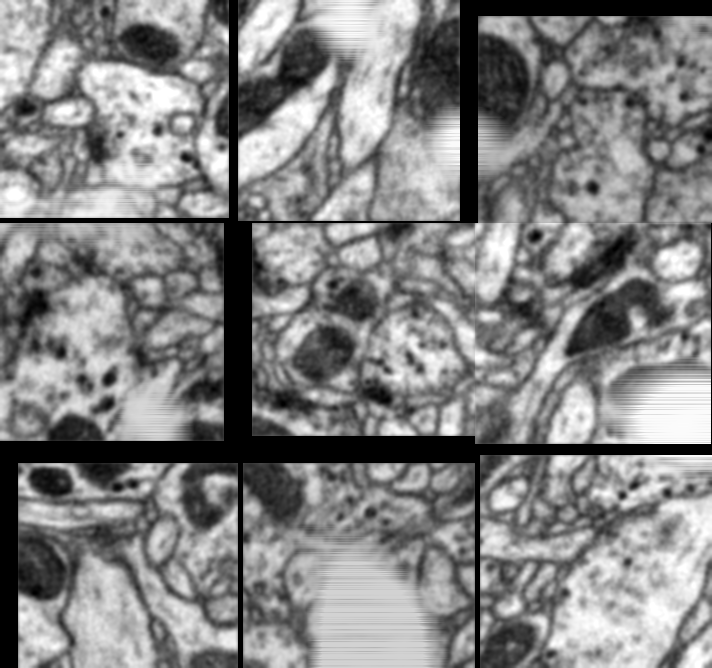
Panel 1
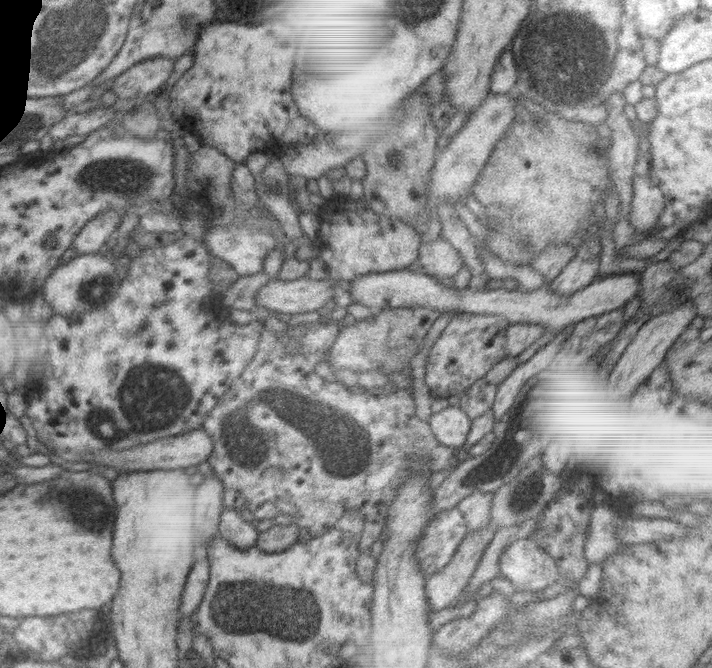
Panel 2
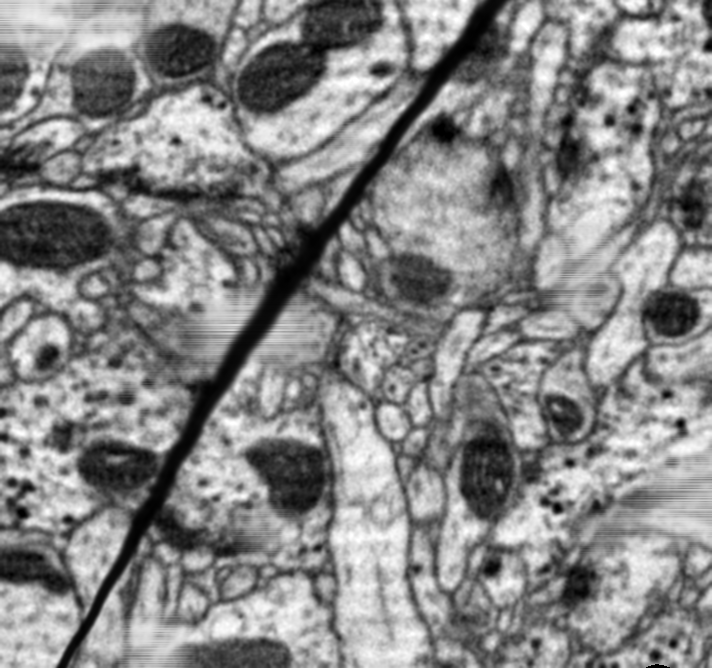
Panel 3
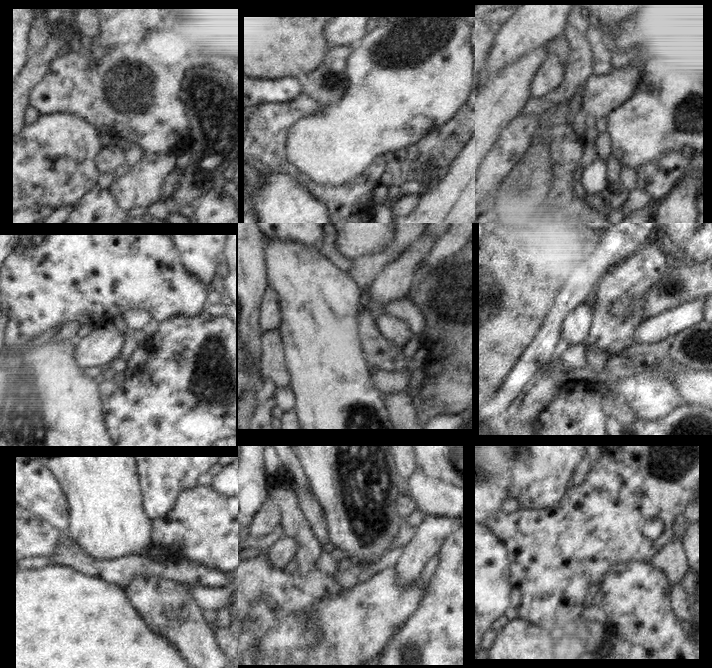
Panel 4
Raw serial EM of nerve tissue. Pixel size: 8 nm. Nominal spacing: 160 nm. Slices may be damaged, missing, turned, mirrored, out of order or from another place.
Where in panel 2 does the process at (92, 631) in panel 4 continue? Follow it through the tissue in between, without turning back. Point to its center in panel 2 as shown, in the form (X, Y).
(38, 551)

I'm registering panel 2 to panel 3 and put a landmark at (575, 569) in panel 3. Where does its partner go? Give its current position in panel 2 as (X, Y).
(614, 585)

